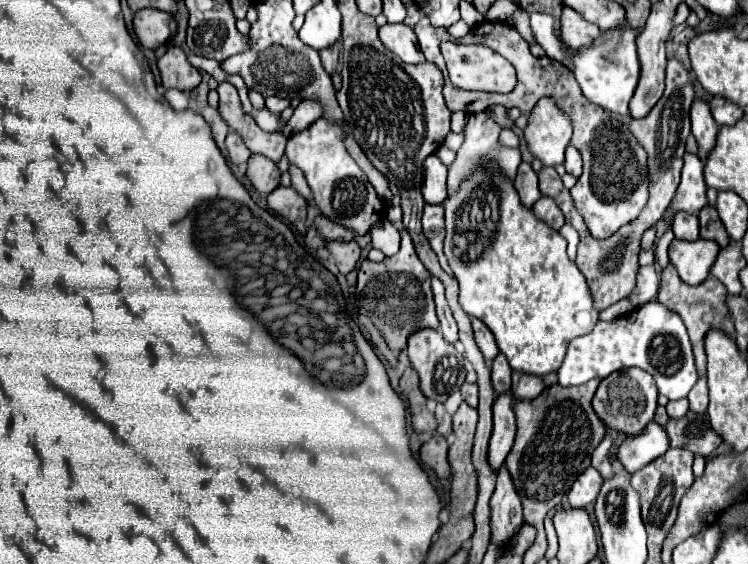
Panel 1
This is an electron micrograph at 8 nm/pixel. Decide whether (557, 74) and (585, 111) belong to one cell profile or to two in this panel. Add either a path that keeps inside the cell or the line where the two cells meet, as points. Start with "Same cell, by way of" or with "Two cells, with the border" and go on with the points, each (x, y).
Same cell, by way of (558, 73)

